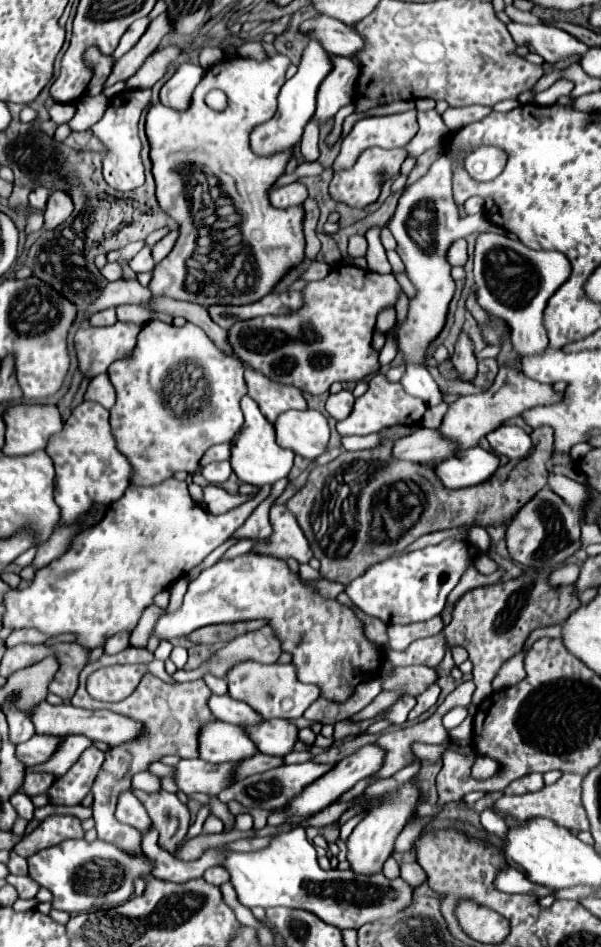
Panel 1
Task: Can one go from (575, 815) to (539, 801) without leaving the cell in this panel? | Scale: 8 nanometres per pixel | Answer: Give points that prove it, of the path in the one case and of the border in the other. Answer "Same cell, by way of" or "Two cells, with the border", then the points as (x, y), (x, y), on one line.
Same cell, by way of (558, 804)

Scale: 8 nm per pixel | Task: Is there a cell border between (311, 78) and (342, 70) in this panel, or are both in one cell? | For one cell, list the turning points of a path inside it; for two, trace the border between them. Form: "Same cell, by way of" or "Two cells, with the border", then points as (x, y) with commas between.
Two cells, with the border (313, 117), (316, 110), (316, 95), (319, 86), (333, 69), (333, 56)

